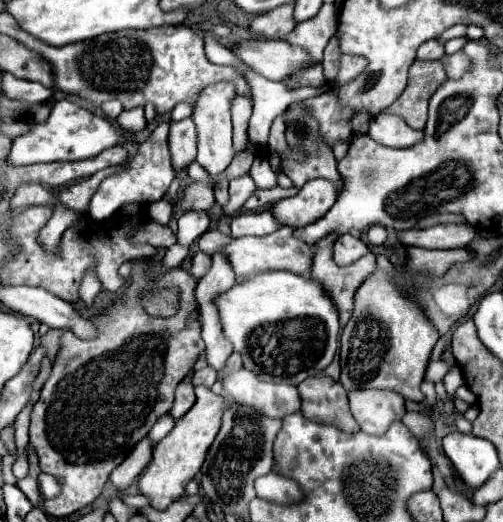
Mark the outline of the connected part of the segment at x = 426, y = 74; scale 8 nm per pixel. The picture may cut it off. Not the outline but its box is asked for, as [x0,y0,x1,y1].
[386,60,446,130]

